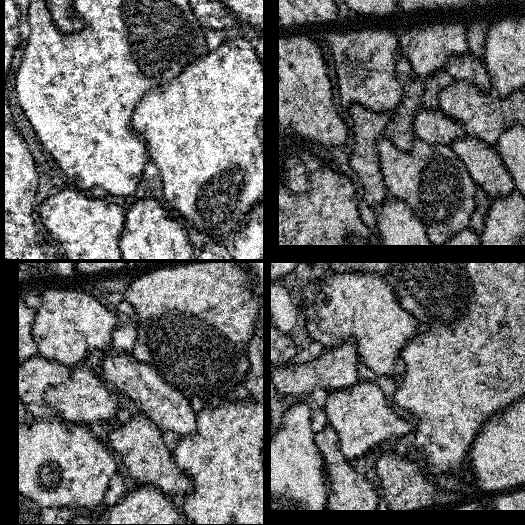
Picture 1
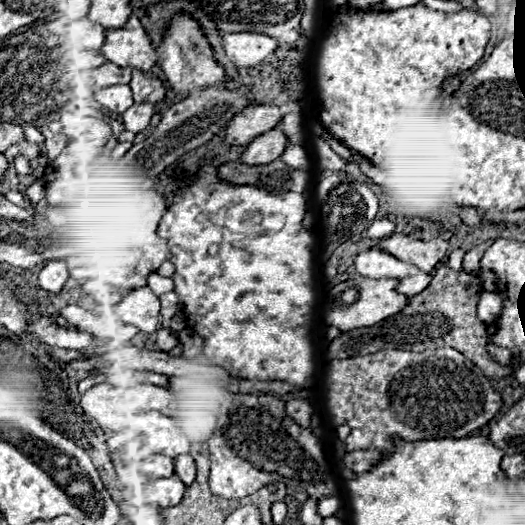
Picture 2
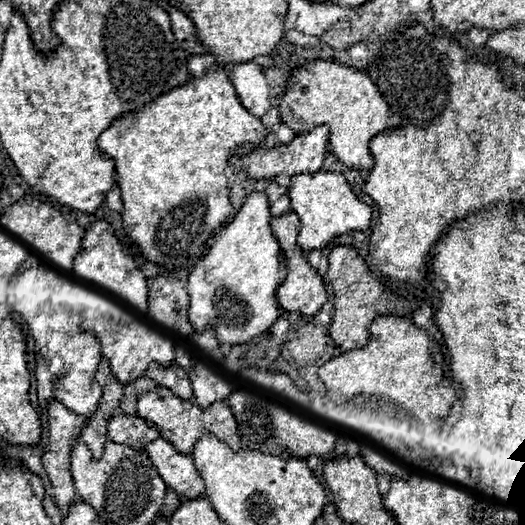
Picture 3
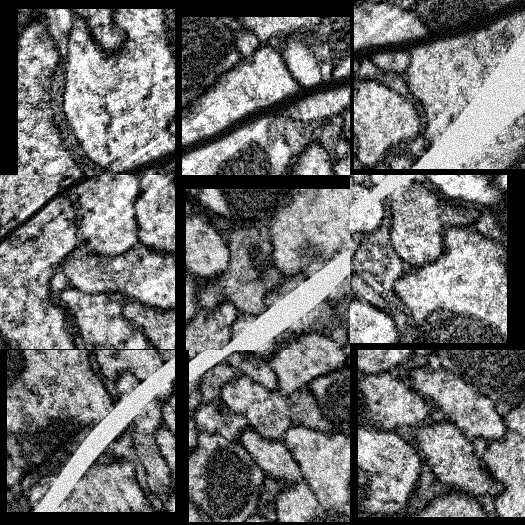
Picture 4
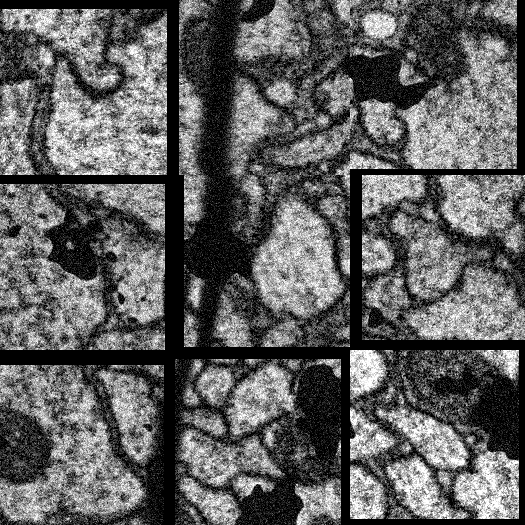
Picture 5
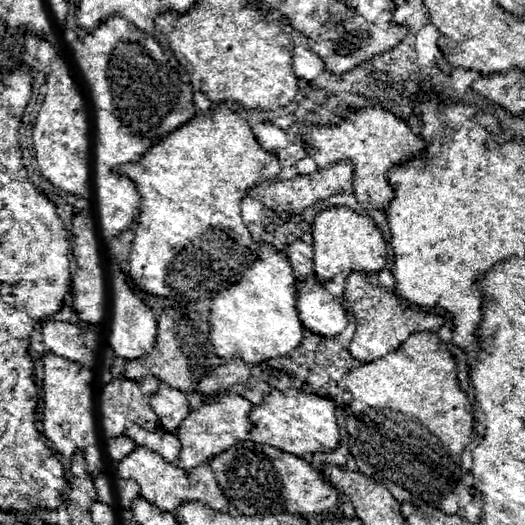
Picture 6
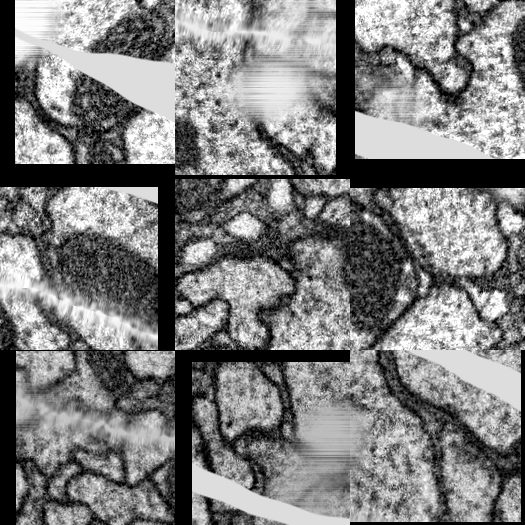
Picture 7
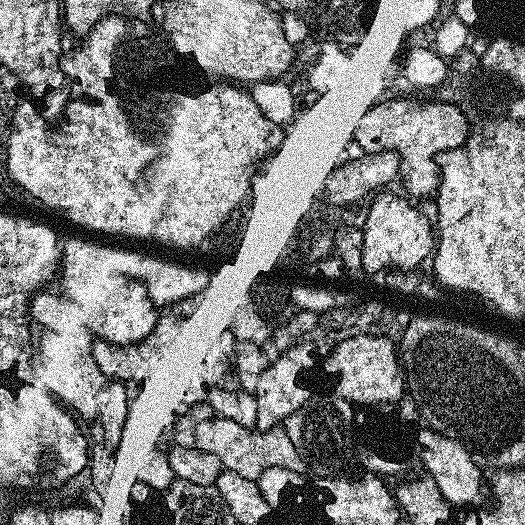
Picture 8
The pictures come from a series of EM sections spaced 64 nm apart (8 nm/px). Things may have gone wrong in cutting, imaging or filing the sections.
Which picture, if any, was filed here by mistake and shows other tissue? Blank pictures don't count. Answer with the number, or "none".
2

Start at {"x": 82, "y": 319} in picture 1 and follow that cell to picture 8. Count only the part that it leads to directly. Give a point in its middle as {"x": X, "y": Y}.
{"x": 361, "y": 369}

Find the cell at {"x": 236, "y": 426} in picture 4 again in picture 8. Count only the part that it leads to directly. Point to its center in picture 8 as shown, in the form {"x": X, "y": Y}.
{"x": 200, "y": 469}

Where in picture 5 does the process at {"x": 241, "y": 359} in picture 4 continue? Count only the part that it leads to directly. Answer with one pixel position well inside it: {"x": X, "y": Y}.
{"x": 209, "y": 421}

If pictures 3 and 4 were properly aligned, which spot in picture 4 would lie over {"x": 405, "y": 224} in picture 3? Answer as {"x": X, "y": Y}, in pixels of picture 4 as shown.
{"x": 451, "y": 114}

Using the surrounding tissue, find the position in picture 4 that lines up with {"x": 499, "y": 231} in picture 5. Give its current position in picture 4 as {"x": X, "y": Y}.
{"x": 483, "y": 197}

